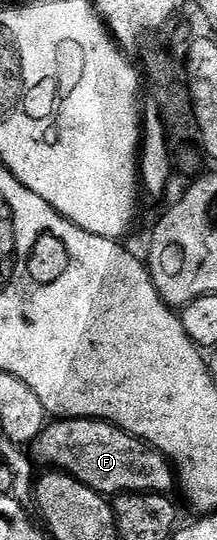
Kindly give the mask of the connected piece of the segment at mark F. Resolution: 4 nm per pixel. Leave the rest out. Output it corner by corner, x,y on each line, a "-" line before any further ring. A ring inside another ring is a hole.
91,417
57,419
46,424
31,446
31,453
45,467
74,477
102,495
124,495
127,493
172,494
175,489
175,470
169,458
158,449
152,449
146,441
140,441
110,421
99,421

